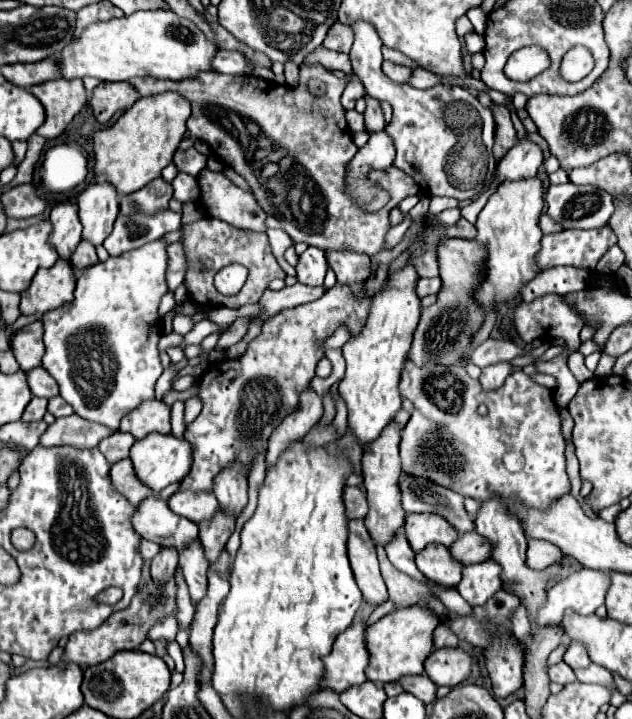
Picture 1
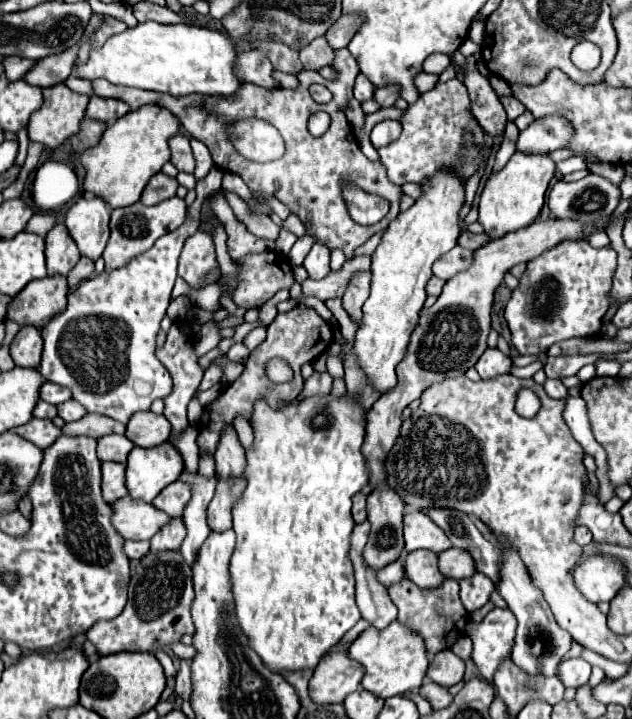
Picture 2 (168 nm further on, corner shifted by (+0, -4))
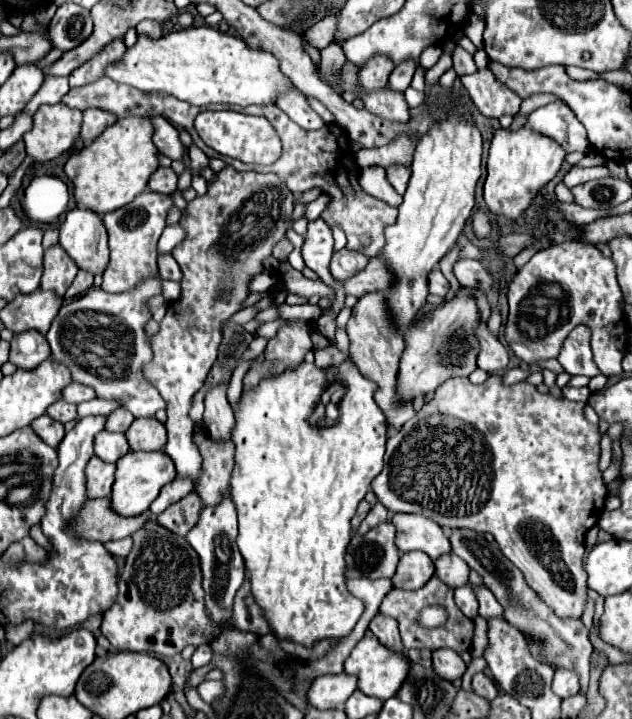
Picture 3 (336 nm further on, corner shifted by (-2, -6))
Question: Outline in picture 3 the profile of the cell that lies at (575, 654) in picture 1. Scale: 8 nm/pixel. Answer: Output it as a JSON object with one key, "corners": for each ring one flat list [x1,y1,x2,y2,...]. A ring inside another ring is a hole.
{"corners":[[559,668,555,670,555,678,553,678,553,692,561,698,567,698,567,696,573,696,577,694,581,688,579,684,579,674,575,670,565,670,565,668]]}

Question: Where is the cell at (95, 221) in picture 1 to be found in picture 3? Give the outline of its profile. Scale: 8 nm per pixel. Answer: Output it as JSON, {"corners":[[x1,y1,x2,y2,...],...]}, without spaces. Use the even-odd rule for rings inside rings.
{"corners":[[73,208,67,212,59,228,59,244,79,268,93,274,103,272,109,262,107,230,101,216,89,208]]}

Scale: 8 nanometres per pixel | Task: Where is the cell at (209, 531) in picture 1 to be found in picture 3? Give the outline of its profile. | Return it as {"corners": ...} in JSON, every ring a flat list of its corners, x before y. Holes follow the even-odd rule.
{"corners":[[207,434,195,436,195,444,203,456,203,474,197,484,197,494,201,494,207,508,215,508,231,490,235,446,231,442,213,442]]}

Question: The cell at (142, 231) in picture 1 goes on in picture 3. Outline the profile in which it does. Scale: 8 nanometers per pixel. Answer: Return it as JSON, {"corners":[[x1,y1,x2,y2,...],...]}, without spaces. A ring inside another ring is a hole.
{"corners":[[145,192,139,194,129,206,107,212,103,216,105,228,109,232,109,264,103,272,101,288,105,292,125,292,131,290,141,278,157,272,157,240,167,226,167,214,173,208,173,198,169,194]]}

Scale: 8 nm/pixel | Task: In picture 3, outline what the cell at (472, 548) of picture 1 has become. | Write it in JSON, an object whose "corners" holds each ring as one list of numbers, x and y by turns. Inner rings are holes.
{"corners":[[443,554,435,560,435,576,449,586,459,588,469,584,469,572,471,568,467,566,467,562,457,558,455,554]]}

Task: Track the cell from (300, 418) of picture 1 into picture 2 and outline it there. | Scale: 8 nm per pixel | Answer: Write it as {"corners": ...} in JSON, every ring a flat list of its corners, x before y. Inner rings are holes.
{"corners":[[313,372,311,378,305,380,305,388,301,392,299,398,309,398,309,396,315,396,315,394,329,394,331,390,331,374,329,372]]}

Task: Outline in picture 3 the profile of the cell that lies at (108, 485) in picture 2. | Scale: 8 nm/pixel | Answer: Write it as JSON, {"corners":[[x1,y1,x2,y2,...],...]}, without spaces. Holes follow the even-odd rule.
{"corners":[[93,456,87,466,87,486,89,498,109,498,115,482,115,464,107,464]]}

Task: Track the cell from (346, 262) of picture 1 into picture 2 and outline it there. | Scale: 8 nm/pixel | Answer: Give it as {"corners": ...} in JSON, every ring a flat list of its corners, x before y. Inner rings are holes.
{"corners":[[359,272,351,278,347,292,343,296,343,308,351,316,351,320,359,326,359,316,361,316,361,306,369,296,369,284,371,284,371,272]]}

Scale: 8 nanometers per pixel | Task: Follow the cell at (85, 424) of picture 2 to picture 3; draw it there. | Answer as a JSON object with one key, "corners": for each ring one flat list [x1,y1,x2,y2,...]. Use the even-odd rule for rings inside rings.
{"corners":[[117,408,115,412,111,412,111,414,107,416,105,430,107,430,107,432,127,432,127,428,131,426,133,420,135,420,135,418,133,418,127,410]]}

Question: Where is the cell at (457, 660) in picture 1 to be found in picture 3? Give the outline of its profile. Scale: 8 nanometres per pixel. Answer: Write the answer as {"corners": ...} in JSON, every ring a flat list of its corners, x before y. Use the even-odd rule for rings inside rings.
{"corners":[[437,650,433,652,433,670,443,678,443,680,457,680,463,676,465,672,465,662,461,660,461,656,453,650]]}

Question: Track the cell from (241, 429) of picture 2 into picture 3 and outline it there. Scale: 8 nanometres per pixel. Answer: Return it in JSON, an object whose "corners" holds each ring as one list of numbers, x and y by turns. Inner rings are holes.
{"corners":[[249,360,240,363,234,370,232,377,229,381,227,389,227,399,233,410,237,409,237,405,239,403,239,399,243,389,243,378,249,370,249,367,252,362,253,360]]}

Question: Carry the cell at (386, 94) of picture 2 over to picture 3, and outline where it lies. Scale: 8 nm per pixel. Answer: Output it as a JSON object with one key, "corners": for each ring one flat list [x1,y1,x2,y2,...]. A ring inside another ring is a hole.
{"corners":[[405,62,405,66,397,66,391,76,389,76,389,88,395,90,395,92,405,92,411,84,411,78,413,78,415,70,413,70,413,62]]}

